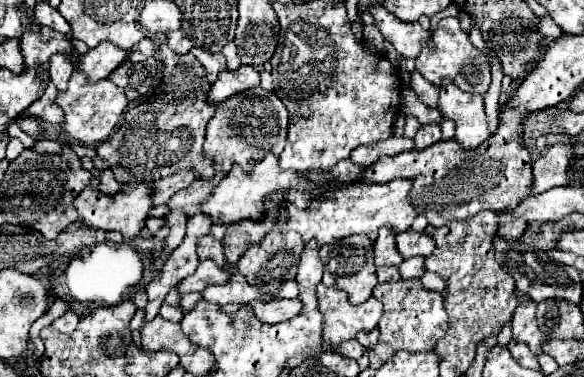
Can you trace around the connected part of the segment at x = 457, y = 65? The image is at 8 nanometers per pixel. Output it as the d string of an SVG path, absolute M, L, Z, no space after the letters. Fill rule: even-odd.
M443 18L431 38L433 40L429 44L423 44L421 56L415 60L417 62L415 70L423 78L427 78L435 88L441 88L443 80L451 80L461 90L471 94L483 94L489 88L491 82L489 62L477 48L473 48L473 44L469 42L469 34L465 34L459 28L459 18Z

